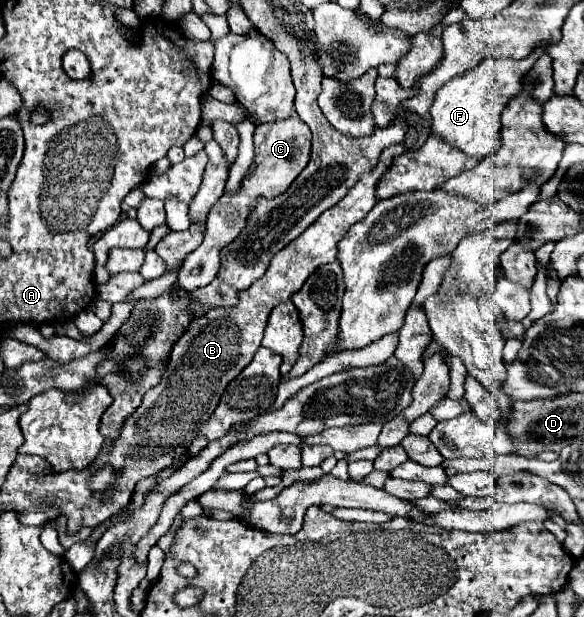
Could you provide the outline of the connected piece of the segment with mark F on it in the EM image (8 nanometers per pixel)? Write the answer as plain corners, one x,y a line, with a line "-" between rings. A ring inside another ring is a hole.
535,51
527,59
485,59
475,69
467,71
461,77
451,79
445,83
429,109
431,115
431,133
449,143
451,147
457,147
467,157
483,159
491,155
501,141
501,111
505,109
505,103
513,99
513,95
521,93
521,79
533,67
535,59
543,51

